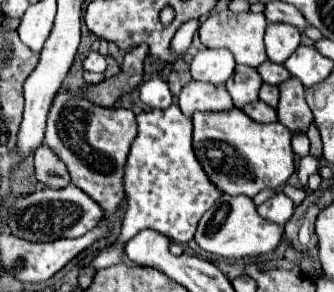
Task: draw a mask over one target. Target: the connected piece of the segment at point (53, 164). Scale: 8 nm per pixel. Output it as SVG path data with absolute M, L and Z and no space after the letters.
M41 145L35 151L35 173L37 179L43 181L47 187L61 189L71 183L69 171L63 167L63 161L47 145Z

